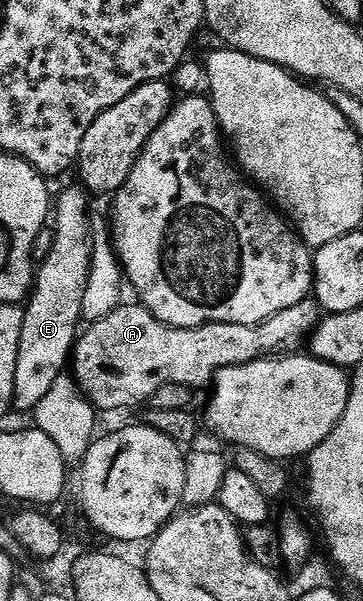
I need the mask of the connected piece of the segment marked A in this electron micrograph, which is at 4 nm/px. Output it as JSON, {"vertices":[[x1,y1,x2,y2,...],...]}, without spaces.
{"vertices":[[309,296,304,301,286,308,265,322,256,326,246,324,226,324,225,322,207,322,204,326,195,326,192,330,174,328,160,322,145,306,122,304,110,316,92,322,89,330,79,335,70,359,70,374,75,379,80,393,87,398,97,411,124,410,127,406,136,406,139,402,147,403,162,388,162,384,182,384,199,388,215,379,216,374,227,366,241,366,254,362,261,356,272,356,277,352,296,352,309,341,316,329,322,311,315,297]]}

